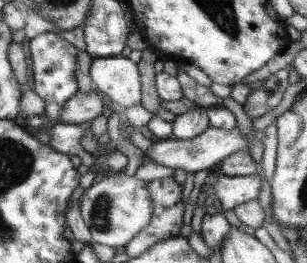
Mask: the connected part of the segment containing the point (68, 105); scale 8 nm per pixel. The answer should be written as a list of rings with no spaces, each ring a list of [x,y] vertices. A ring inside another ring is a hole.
[[[93,89],[88,93],[77,91],[64,102],[58,114],[58,122],[69,125],[89,124],[95,117],[102,115],[103,105],[103,99]]]

